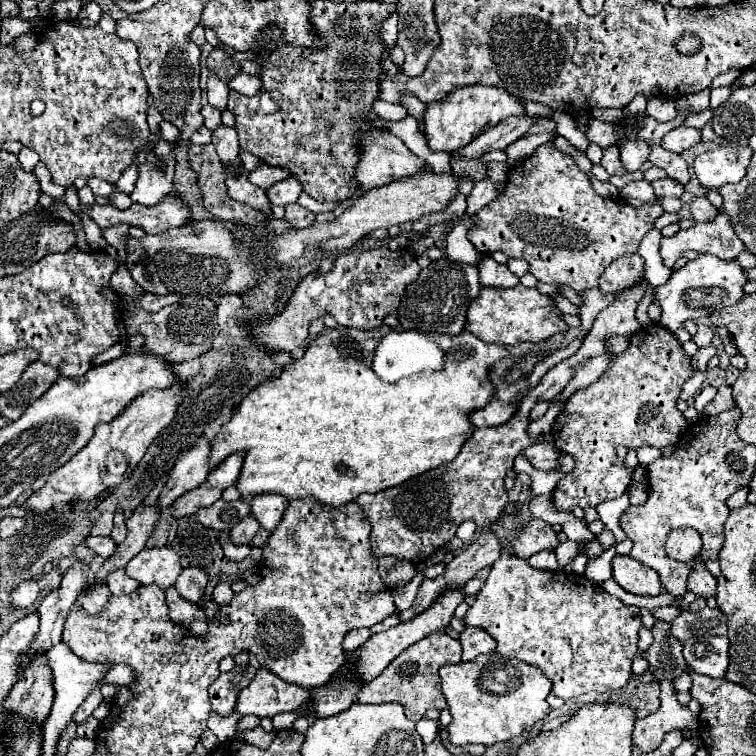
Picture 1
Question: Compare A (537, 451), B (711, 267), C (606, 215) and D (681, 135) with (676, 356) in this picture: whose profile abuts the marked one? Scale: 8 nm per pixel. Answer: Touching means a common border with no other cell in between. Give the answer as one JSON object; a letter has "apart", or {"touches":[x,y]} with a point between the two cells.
{"A":{"touches":[554,443]},"B":{"touches":[666,328]},"C":"apart","D":"apart"}

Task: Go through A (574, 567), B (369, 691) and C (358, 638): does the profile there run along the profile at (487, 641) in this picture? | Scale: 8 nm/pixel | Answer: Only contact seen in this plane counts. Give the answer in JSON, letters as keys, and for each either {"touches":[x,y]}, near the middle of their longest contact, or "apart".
{"A":"apart","B":{"touches":[461,649]},"C":"apart"}

